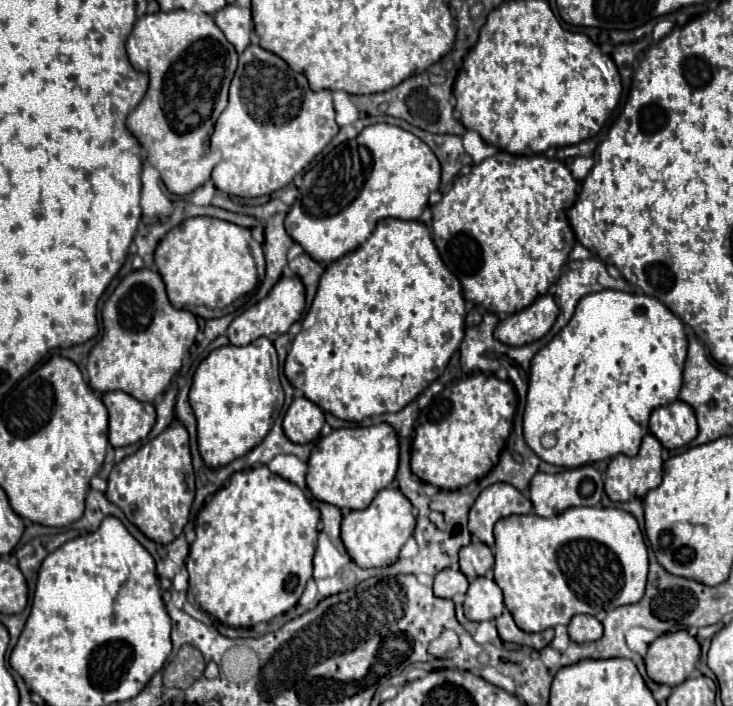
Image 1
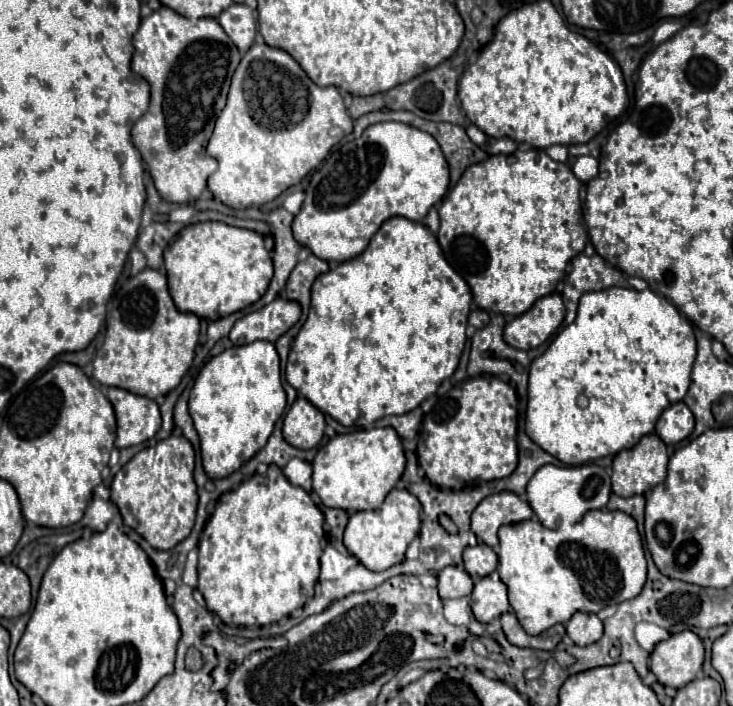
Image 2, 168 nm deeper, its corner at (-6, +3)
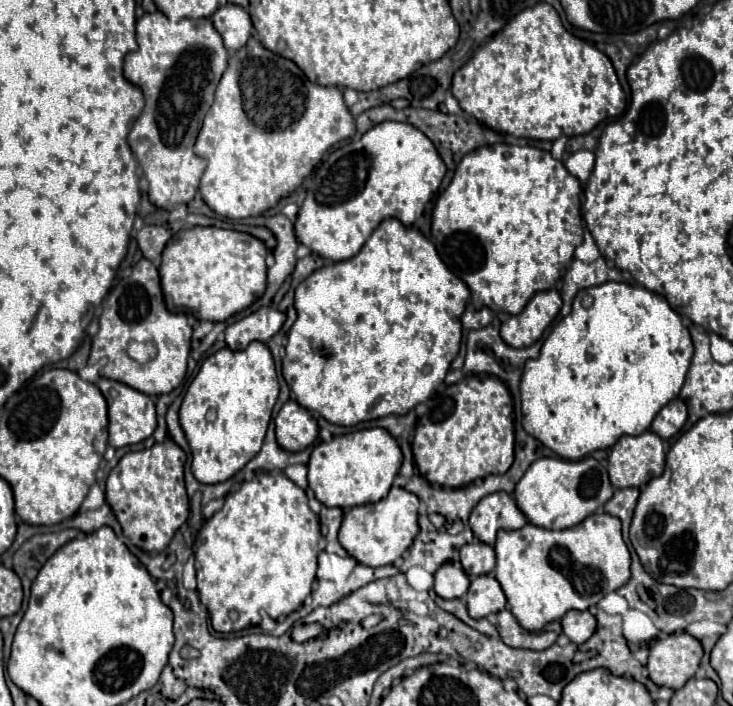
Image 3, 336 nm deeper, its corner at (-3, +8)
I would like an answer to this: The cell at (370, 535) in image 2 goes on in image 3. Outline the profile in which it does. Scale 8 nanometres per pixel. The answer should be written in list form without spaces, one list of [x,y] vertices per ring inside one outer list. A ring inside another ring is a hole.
[[[391,487],[389,495],[377,503],[367,503],[353,507],[345,513],[343,525],[339,529],[339,543],[347,549],[351,557],[367,567],[389,565],[403,555],[403,551],[413,543],[419,533],[417,513],[419,499],[403,487]]]

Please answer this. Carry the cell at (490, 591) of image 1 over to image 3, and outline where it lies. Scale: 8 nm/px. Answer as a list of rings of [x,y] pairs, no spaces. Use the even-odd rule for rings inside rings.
[[[493,573],[479,575],[471,581],[467,591],[467,611],[473,619],[487,617],[489,613],[499,613],[507,605],[503,589]]]

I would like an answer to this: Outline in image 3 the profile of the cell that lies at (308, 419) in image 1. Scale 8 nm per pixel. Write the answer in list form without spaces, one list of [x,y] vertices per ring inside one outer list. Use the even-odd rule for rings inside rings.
[[[287,401],[275,417],[275,433],[277,443],[283,449],[301,451],[317,439],[319,427],[309,409],[305,409],[297,401]]]

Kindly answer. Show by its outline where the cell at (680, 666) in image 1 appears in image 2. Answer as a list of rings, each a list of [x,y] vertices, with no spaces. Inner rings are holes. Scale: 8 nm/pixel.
[[[690,630],[670,636],[650,654],[650,670],[654,672],[656,680],[672,688],[682,688],[692,682],[703,662],[702,640]]]

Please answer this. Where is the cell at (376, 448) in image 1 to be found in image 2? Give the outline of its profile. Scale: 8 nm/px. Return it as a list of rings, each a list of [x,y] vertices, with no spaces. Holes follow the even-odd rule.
[[[370,428],[352,434],[338,434],[318,450],[312,462],[312,490],[328,508],[342,508],[346,512],[376,510],[400,480],[404,466],[404,450],[394,428]]]

